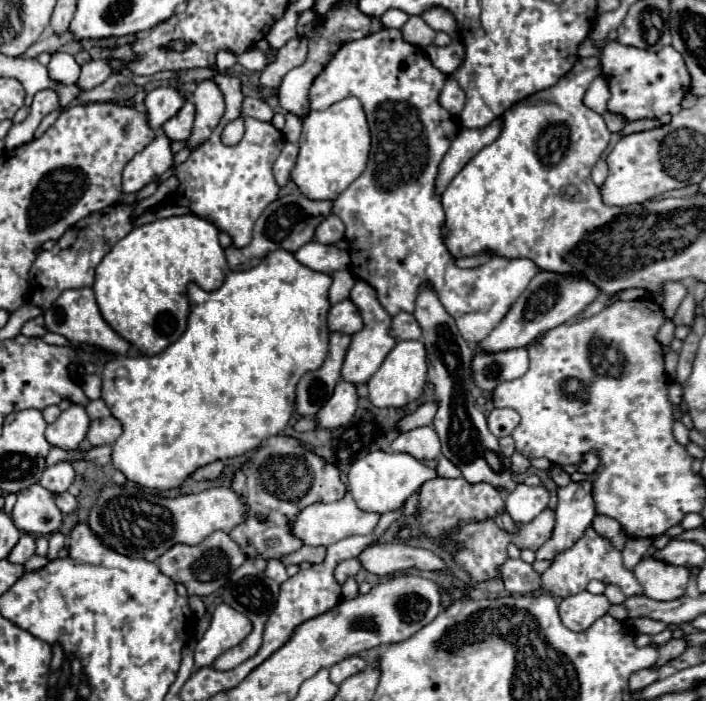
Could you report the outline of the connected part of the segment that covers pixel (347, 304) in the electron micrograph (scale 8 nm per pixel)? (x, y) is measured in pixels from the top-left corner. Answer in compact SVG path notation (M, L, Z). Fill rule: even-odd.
M345 299L345 301L335 303L331 307L329 317L327 317L327 325L329 325L329 331L353 335L363 329L363 319L361 319L359 309L349 299Z

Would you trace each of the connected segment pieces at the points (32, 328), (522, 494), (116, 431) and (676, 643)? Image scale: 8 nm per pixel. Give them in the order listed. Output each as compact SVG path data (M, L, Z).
M43 315L27 321L27 323L23 325L21 333L23 333L25 337L43 337L43 335L47 333L47 327L45 327L45 323L43 323Z
M519 483L505 501L505 507L515 523L529 523L533 517L537 517L549 503L551 493L543 487L529 487L525 483Z
M105 417L91 421L91 427L87 431L87 441L97 447L97 445L111 445L117 441L117 437L123 433L121 423L115 417Z
M671 639L669 643L657 647L657 651L659 651L659 661L657 661L657 665L665 665L667 661L675 659L677 655L681 655L681 653L685 651L685 641L683 641L683 639Z

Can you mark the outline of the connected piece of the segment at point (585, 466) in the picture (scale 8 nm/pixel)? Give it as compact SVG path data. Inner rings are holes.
M593 452L585 454L579 462L579 471L586 474L592 474L599 466L600 461Z

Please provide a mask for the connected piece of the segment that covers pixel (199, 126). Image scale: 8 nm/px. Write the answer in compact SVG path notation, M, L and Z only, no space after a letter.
M205 79L197 85L193 93L193 103L197 107L193 133L187 141L189 147L197 147L209 139L211 131L217 127L219 119L225 113L225 99L213 79Z

